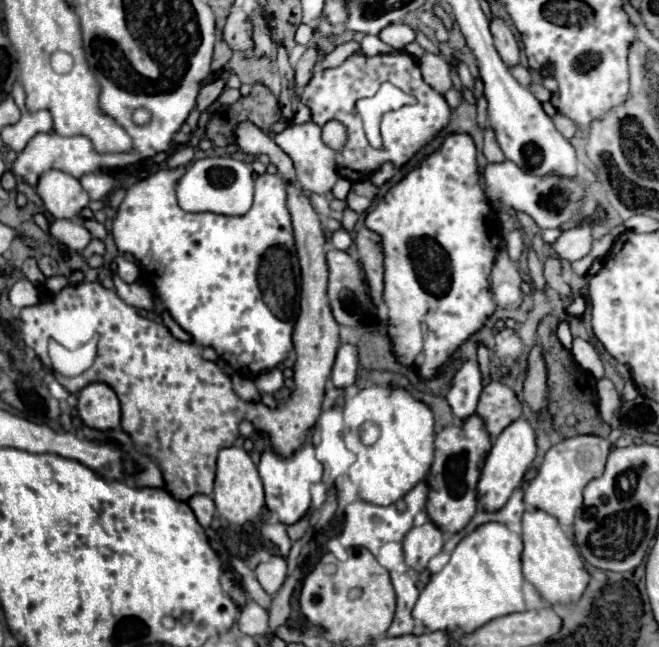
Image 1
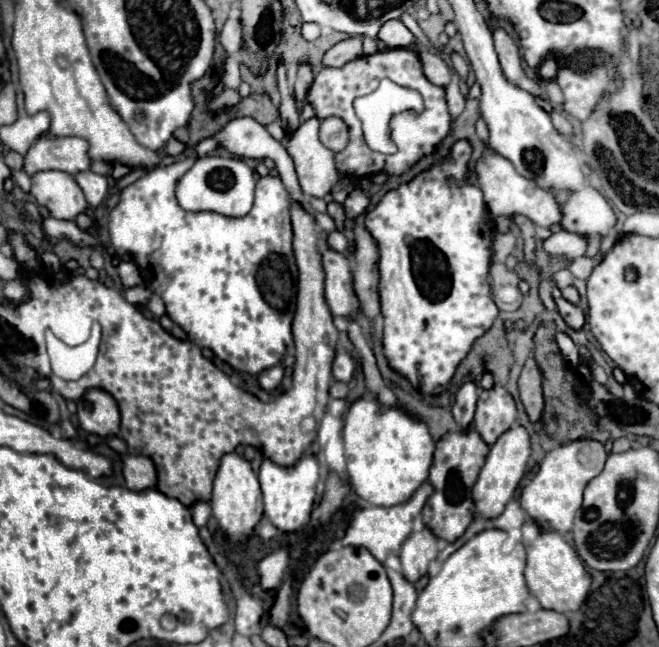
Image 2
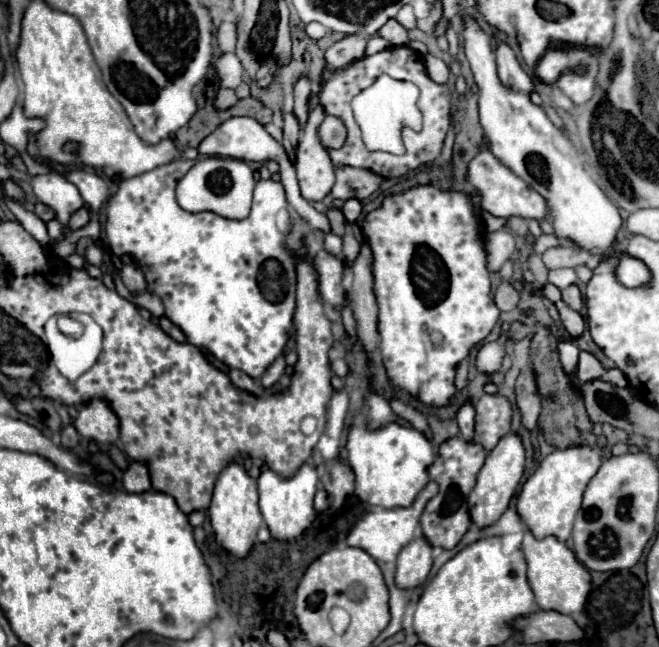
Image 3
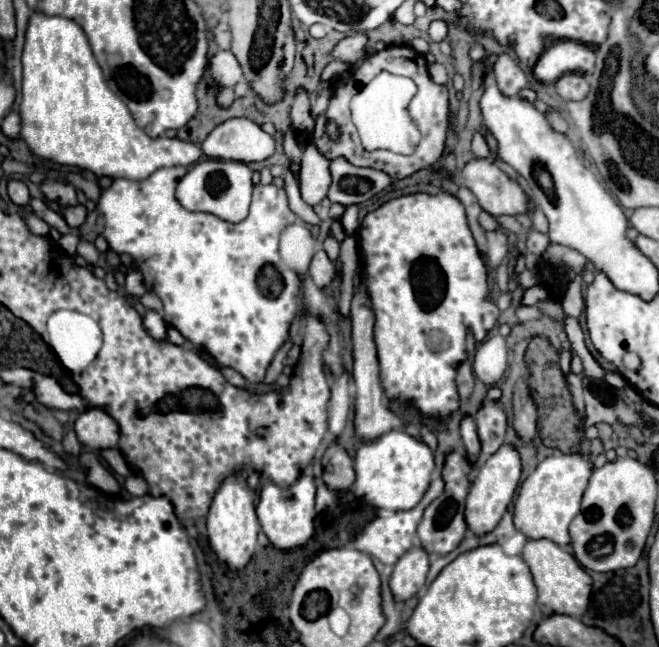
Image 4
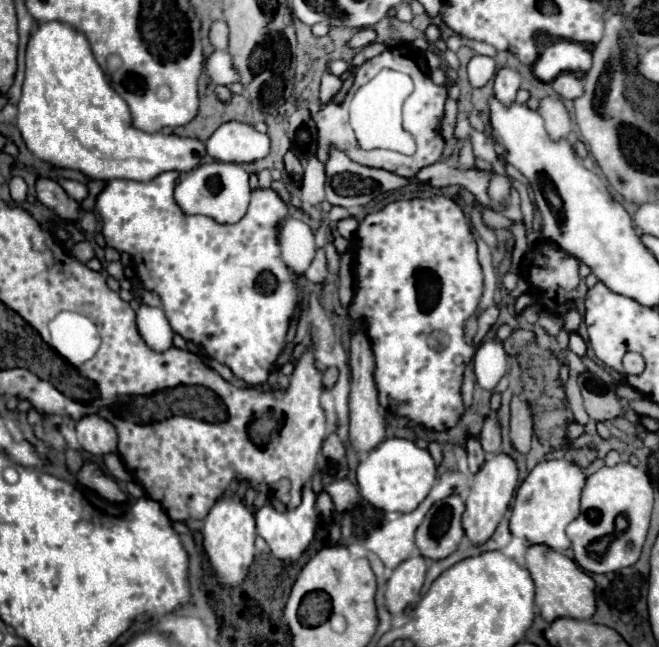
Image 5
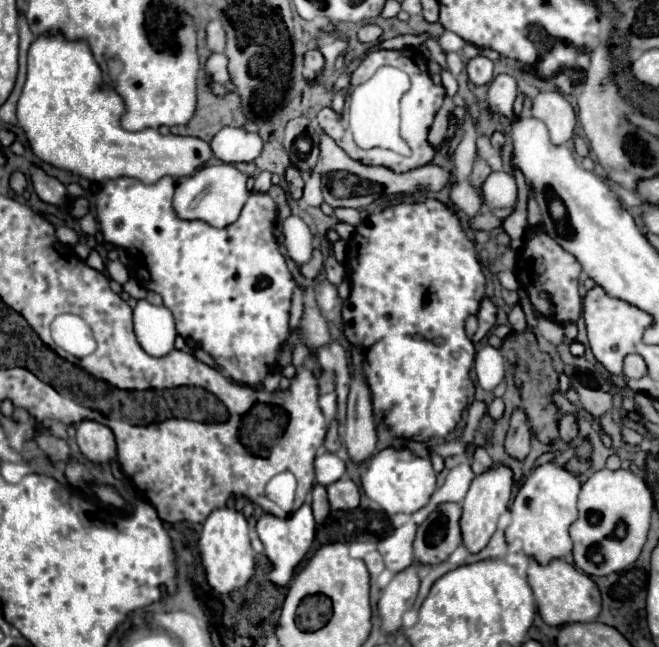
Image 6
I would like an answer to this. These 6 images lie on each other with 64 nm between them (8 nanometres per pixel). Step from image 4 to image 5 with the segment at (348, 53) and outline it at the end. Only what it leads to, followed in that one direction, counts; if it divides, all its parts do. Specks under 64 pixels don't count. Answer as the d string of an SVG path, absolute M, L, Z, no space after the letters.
M364 28L364 30L358 30L350 40L348 40L348 48L354 48L354 50L362 50L364 46L368 46L370 42L374 42L376 38L376 32L372 28Z

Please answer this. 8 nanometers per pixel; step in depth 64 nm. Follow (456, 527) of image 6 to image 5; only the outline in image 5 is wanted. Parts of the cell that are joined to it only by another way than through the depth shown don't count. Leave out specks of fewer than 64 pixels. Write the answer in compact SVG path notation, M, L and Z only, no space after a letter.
M452 494L428 510L424 522L416 530L416 544L422 556L442 560L458 548L464 536L462 512L464 500L460 494Z

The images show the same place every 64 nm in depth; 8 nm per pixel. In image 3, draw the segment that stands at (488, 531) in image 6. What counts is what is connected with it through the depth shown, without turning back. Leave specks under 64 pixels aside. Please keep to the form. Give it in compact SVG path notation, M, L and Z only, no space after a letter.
M518 434L504 436L504 440L500 440L500 444L496 444L496 448L492 452L488 452L482 470L478 472L476 486L468 496L472 522L476 522L478 526L488 526L502 516L502 512L508 508L508 504L522 480L524 462L526 462L526 450L524 450L522 438Z

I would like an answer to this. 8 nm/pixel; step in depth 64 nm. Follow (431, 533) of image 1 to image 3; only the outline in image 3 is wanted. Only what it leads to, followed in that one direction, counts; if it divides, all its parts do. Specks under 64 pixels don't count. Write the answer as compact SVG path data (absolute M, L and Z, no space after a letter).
M424 536L414 538L410 544L402 548L398 554L398 570L396 570L396 584L400 588L416 588L424 584L428 572L432 568L432 546Z

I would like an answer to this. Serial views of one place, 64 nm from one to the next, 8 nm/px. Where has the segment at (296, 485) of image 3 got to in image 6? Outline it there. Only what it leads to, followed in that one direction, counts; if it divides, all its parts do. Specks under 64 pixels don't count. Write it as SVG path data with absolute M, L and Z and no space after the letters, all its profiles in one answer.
M304 502L296 512L292 512L286 518L278 518L274 514L264 512L258 522L256 522L256 532L260 536L260 540L264 542L264 552L270 558L274 570L270 572L270 582L274 582L276 586L286 586L292 578L294 568L298 566L298 562L306 556L308 548L314 542L314 534L316 534L316 520L312 514L312 506L310 502Z

